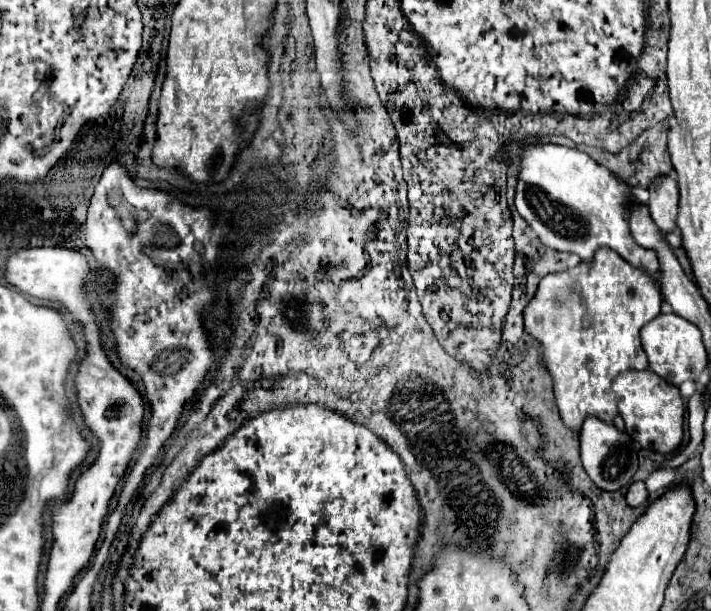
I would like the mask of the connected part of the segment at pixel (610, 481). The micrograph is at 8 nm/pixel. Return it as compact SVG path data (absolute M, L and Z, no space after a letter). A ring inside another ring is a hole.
M586 417L580 431L580 457L582 457L582 465L588 473L588 477L606 491L618 491L622 487L626 487L632 481L632 475L638 469L638 457L636 457L636 449L634 449L634 441L630 439L630 435L626 431L616 429L612 423L604 423L598 417Z

